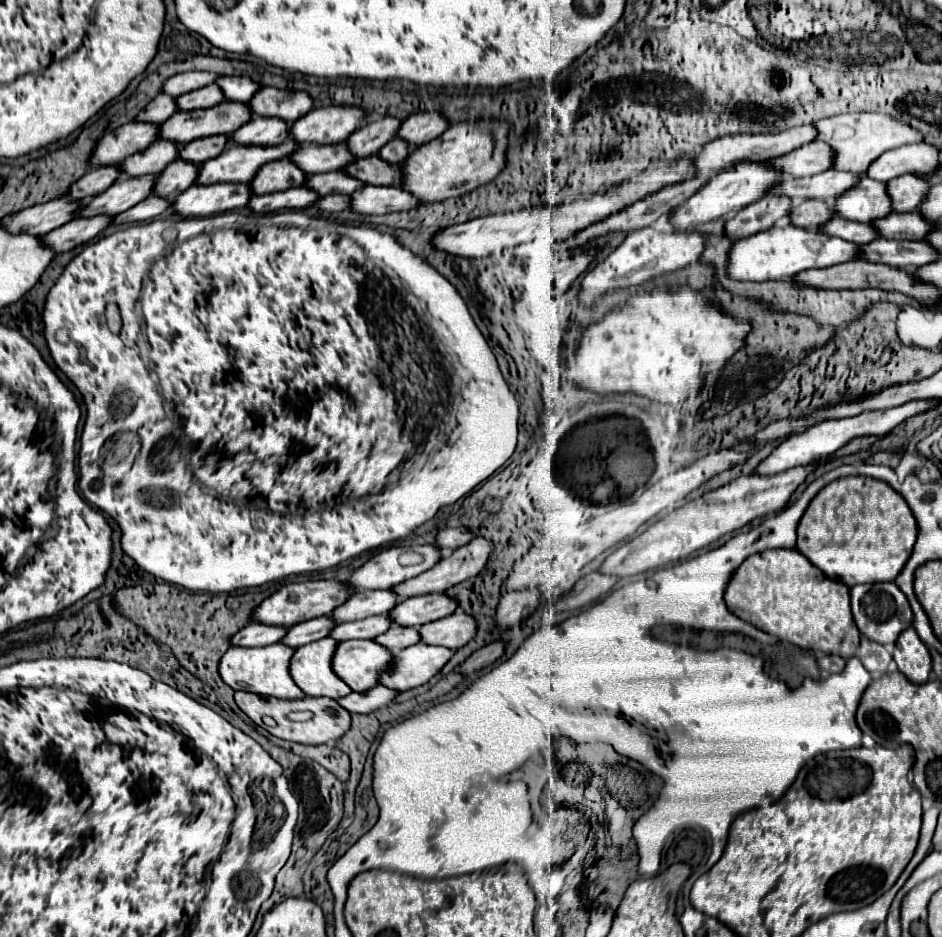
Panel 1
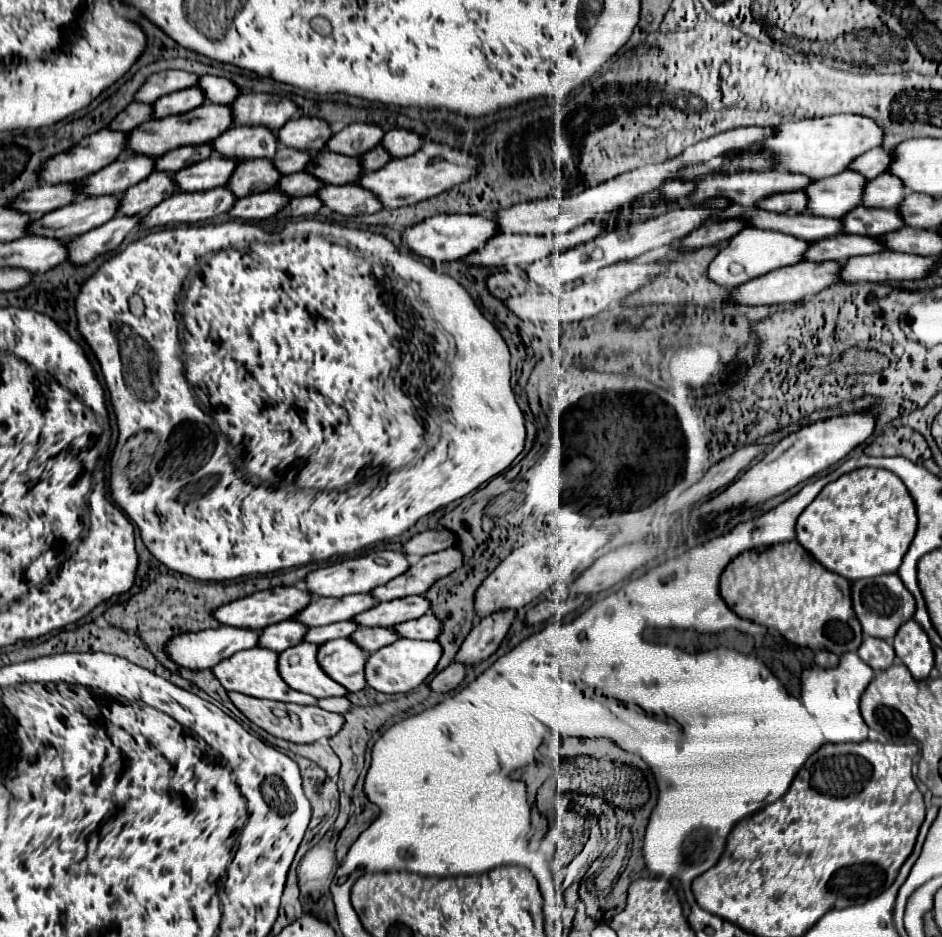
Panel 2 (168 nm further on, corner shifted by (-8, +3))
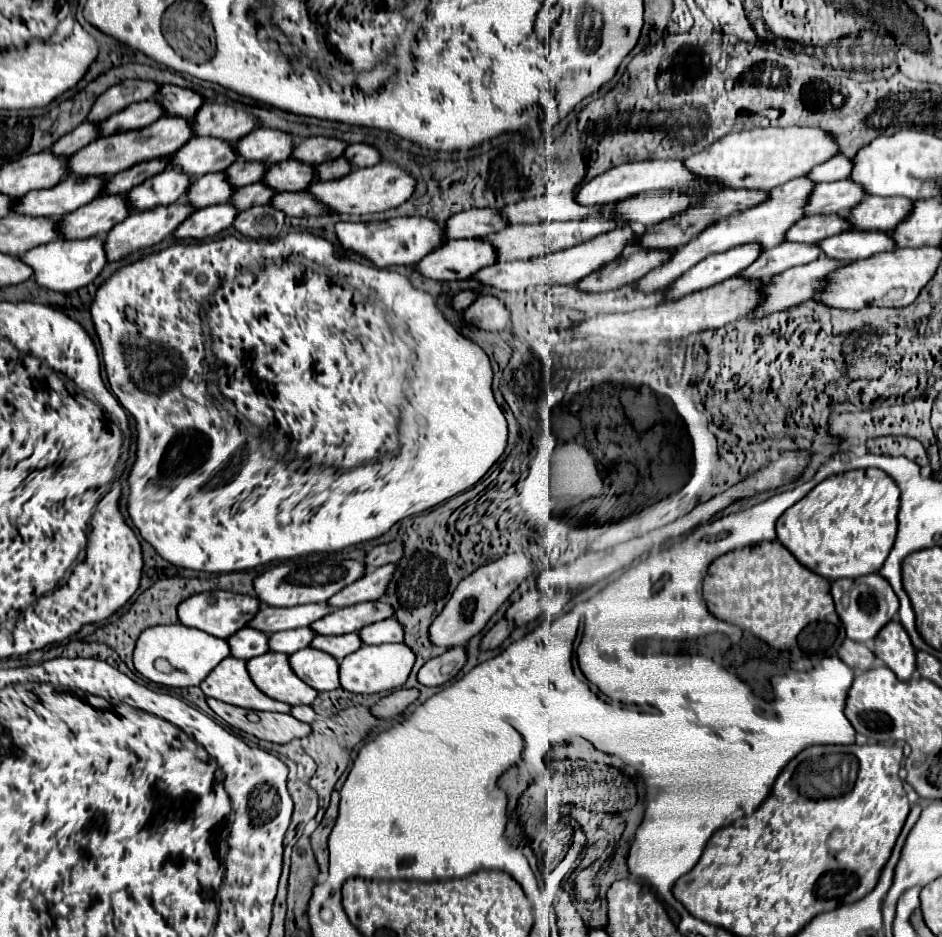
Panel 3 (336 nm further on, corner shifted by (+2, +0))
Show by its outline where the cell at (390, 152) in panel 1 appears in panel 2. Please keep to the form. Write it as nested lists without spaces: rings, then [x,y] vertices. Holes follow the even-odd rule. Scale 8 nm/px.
[[[378,145],[370,153],[364,153],[360,159],[362,159],[364,171],[378,171],[392,159],[392,155],[386,149],[382,149],[382,145]]]

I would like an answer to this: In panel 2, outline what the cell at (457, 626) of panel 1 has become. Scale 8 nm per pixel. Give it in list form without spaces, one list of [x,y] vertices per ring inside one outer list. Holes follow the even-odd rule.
[[[428,613],[426,617],[396,625],[394,629],[400,633],[400,637],[406,637],[406,639],[430,639],[430,641],[434,641],[442,635],[442,623],[432,613]]]

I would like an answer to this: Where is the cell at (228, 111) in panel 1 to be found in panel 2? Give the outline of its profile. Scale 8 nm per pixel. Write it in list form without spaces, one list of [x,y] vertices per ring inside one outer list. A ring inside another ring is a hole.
[[[206,101],[206,105],[200,105],[198,109],[192,109],[190,113],[182,115],[170,115],[162,119],[150,119],[136,127],[130,133],[128,149],[134,153],[144,153],[150,157],[162,157],[162,153],[168,153],[170,149],[176,149],[178,145],[202,145],[206,141],[218,139],[226,129],[230,129],[234,123],[232,107],[230,105],[216,105]]]

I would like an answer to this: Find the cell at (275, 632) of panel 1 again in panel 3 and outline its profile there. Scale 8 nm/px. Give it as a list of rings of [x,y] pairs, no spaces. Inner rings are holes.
[[[170,624],[170,626],[152,626],[146,628],[134,648],[134,668],[150,682],[160,684],[160,686],[170,686],[170,688],[188,688],[188,686],[198,686],[226,656],[228,652],[228,642],[220,640],[216,636],[208,636],[206,632],[200,632],[196,628],[188,628],[182,624]],[[158,658],[164,658],[172,672],[160,672],[156,670],[154,662]]]

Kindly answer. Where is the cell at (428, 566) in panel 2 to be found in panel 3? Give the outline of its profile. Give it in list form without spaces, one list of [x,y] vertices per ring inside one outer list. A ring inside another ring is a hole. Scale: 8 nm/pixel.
[[[380,566],[372,572],[366,572],[362,578],[358,578],[356,582],[348,584],[346,588],[342,588],[340,592],[336,592],[326,604],[328,608],[336,610],[336,608],[344,608],[344,606],[352,606],[358,602],[368,602],[368,600],[378,600],[384,594],[384,588],[388,584],[388,576],[392,576],[392,568],[390,566]]]

